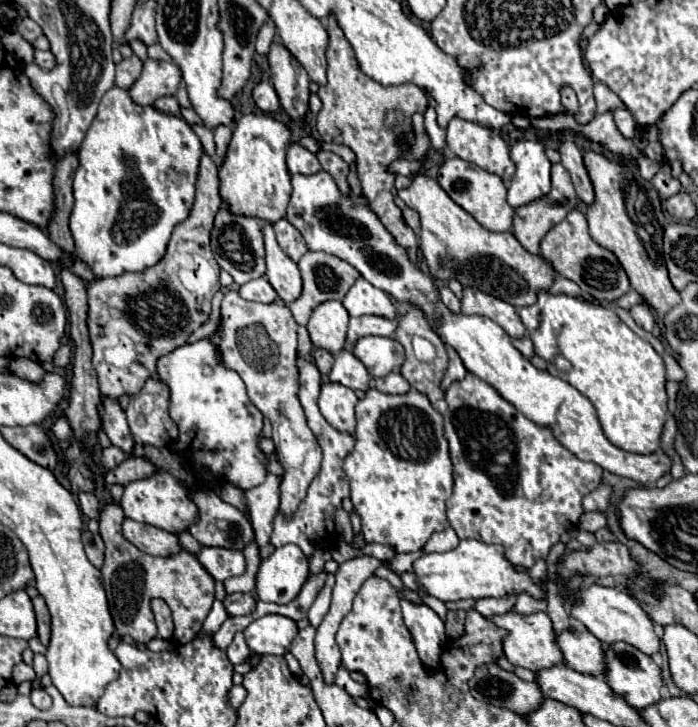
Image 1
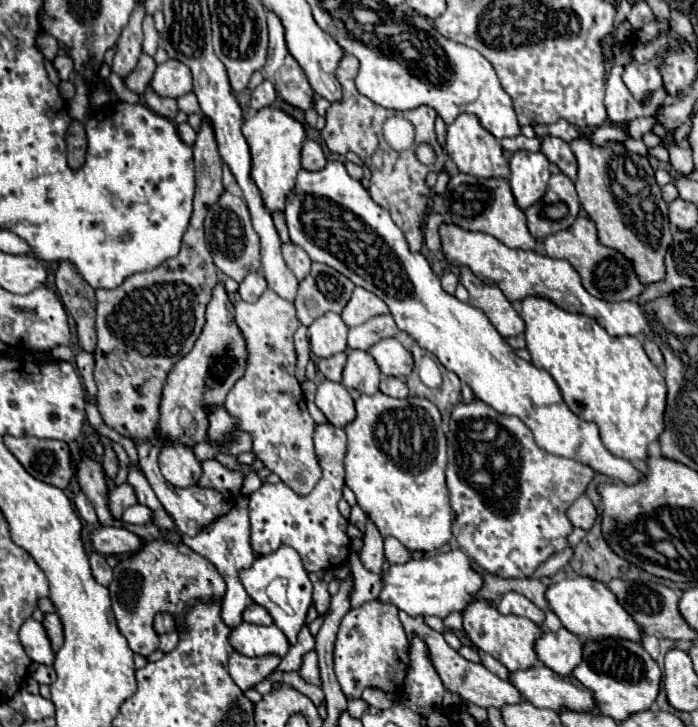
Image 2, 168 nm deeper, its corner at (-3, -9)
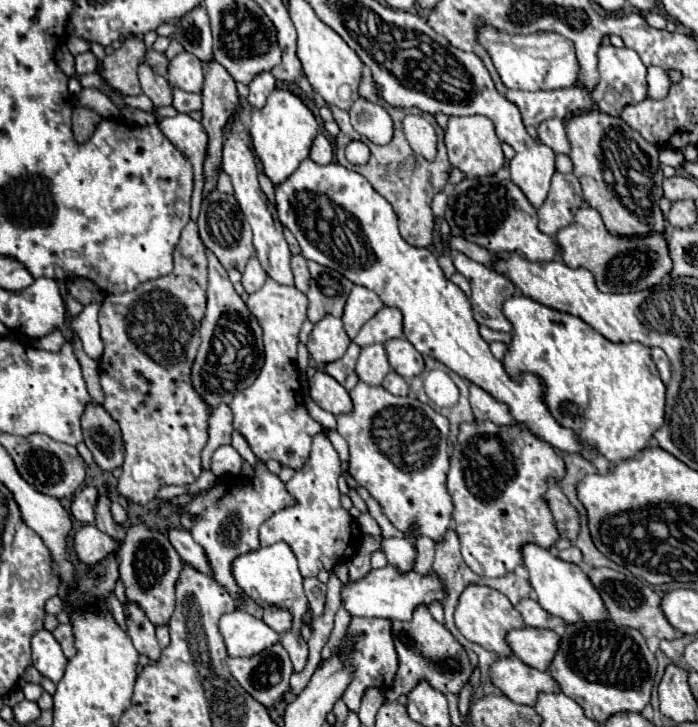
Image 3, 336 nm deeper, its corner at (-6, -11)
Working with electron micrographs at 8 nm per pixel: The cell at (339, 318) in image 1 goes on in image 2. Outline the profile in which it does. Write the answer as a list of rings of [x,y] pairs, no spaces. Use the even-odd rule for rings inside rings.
[[[326,312],[308,328],[308,338],[314,356],[328,358],[346,350],[348,326],[336,312]]]

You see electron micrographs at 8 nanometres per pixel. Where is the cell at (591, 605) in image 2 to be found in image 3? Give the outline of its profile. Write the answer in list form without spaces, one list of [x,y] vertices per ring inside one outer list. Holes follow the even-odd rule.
[[[525,544],[521,548],[521,556],[523,556],[523,566],[529,572],[529,584],[537,592],[537,602],[551,616],[559,616],[567,624],[571,624],[575,620],[599,622],[599,620],[607,618],[603,600],[599,600],[599,594],[595,592],[595,588],[591,588],[591,580],[587,580],[587,574],[577,564],[565,562],[551,550],[541,548],[537,544]]]

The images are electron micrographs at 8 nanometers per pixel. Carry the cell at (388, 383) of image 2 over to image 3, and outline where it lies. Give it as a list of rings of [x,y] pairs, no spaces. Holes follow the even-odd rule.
[[[391,370],[385,380],[383,380],[383,388],[389,390],[391,394],[397,394],[397,396],[407,396],[409,394],[409,386],[407,386],[407,380],[403,376],[399,376],[395,370]]]

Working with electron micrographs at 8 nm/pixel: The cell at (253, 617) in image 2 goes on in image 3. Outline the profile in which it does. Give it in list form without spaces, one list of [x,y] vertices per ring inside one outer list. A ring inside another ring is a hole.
[[[267,606],[265,610],[263,610],[263,622],[265,624],[269,624],[275,632],[279,632],[279,634],[283,634],[283,632],[287,632],[287,630],[291,630],[291,626],[293,626],[293,616],[291,616],[291,612],[289,610],[285,610],[285,608],[279,608],[279,606]]]

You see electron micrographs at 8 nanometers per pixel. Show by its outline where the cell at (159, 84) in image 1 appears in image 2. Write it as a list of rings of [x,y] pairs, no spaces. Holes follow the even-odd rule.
[[[168,60],[156,66],[150,86],[158,96],[178,98],[192,90],[192,76],[190,76],[188,66],[176,60]]]

